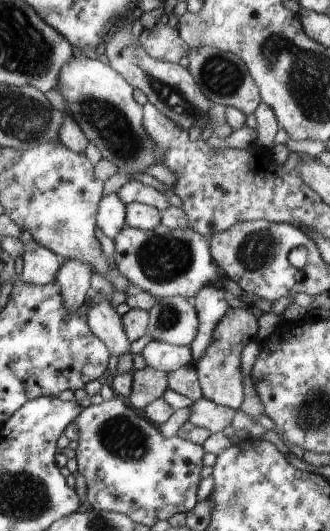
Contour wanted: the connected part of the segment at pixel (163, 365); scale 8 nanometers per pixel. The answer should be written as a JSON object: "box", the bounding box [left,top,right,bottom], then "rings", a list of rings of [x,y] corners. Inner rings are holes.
{"box":[140,340,193,373],"rings":[[[151,340],[140,352],[144,356],[146,367],[170,373],[186,364],[193,363],[190,345],[178,346]]]}

